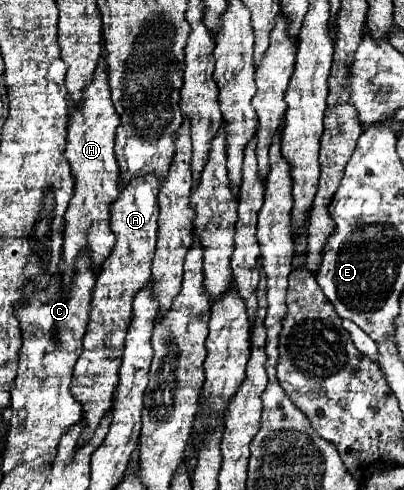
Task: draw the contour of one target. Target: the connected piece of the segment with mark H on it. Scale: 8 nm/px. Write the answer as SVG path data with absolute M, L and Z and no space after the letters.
M105 56L99 58L93 80L83 88L81 102L71 104L67 114L69 114L69 120L67 120L65 158L69 160L71 172L75 176L75 192L65 212L65 234L63 234L65 238L63 278L65 282L69 282L69 270L73 270L75 256L81 250L89 248L93 256L93 266L99 270L99 262L107 258L107 254L111 252L111 246L115 244L115 236L111 234L111 228L109 228L109 202L113 202L115 194L119 192L117 190L119 166L117 166L117 158L113 152L113 144L115 144L115 130L121 122L111 102Z

